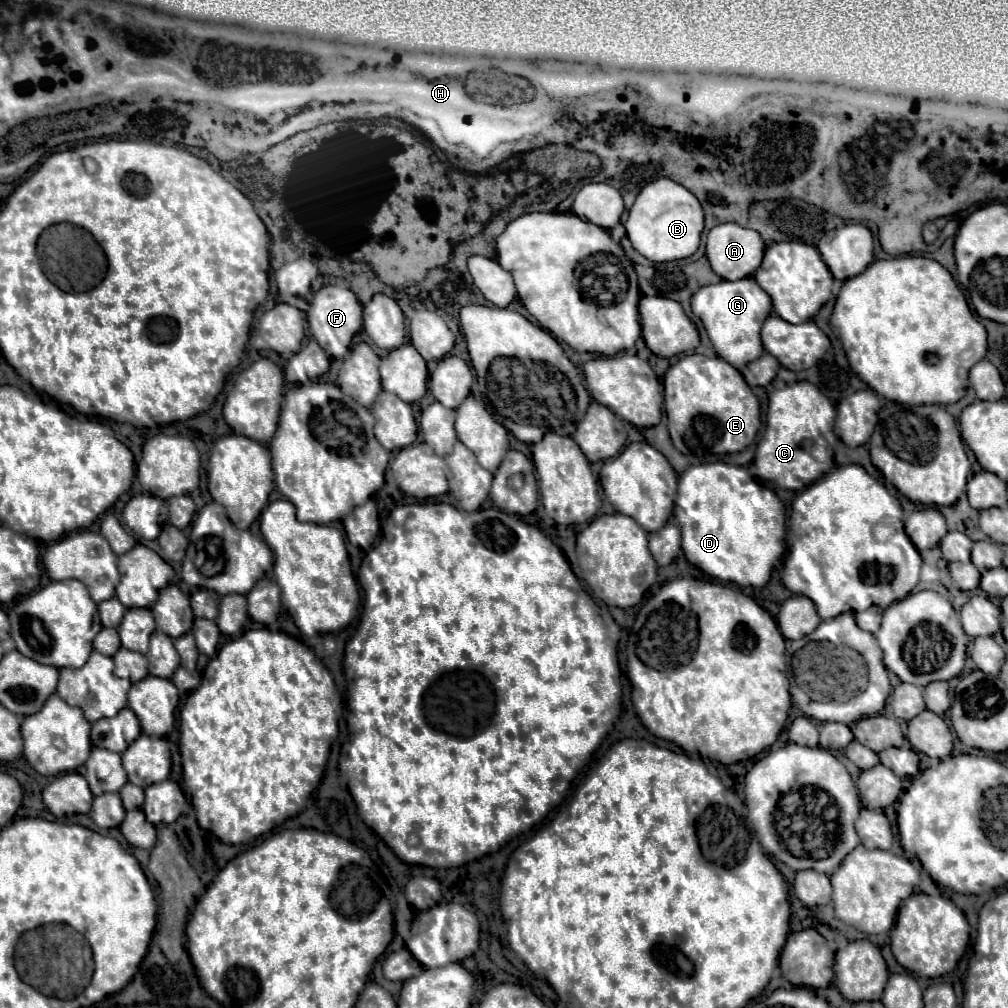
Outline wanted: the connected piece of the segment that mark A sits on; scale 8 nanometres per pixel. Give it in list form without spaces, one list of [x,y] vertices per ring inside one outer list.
[[[722,223],[722,225],[716,225],[708,233],[706,257],[708,257],[714,273],[718,273],[726,281],[752,277],[756,273],[756,269],[760,267],[760,263],[762,263],[762,257],[764,257],[764,241],[762,241],[760,233],[756,233],[754,229],[740,227],[736,223]]]

